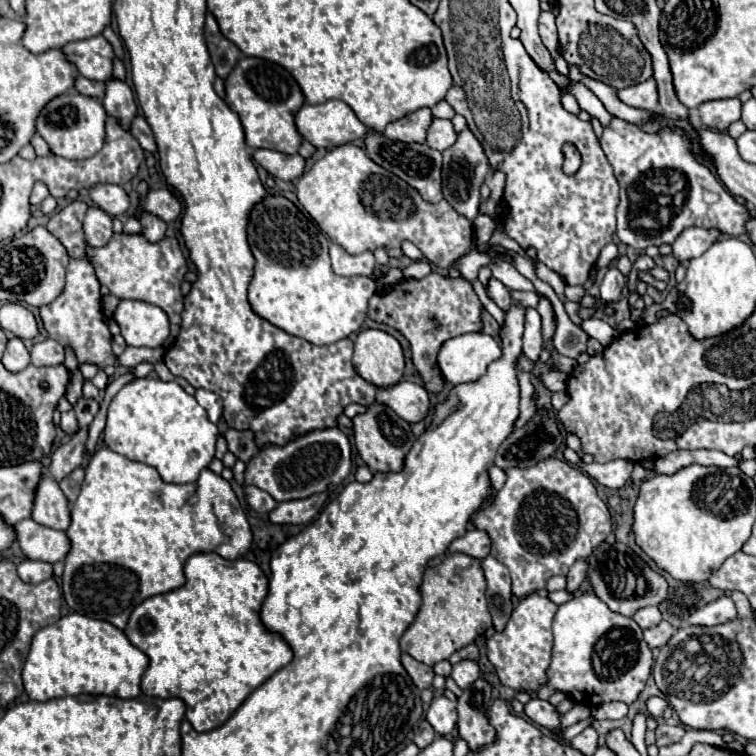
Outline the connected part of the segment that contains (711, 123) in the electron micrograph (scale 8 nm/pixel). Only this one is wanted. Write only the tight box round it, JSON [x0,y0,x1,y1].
[699,99,741,131]

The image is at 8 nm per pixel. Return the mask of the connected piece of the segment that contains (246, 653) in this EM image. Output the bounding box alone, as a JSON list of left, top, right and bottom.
[125,553,293,731]

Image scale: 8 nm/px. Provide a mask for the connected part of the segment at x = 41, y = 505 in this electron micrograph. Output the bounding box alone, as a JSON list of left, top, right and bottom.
[33,473,69,531]

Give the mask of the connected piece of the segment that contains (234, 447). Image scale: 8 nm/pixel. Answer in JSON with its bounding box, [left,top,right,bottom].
[225,429,257,463]

